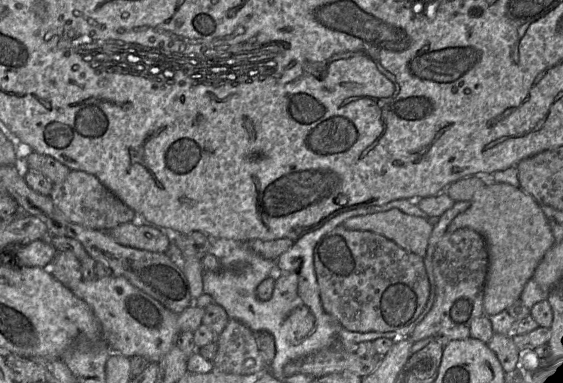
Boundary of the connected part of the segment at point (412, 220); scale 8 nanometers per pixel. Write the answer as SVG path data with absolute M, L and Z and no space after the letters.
M397 208L357 215L345 220L348 230L370 231L395 242L408 252L425 257L433 224L426 218L409 215Z

